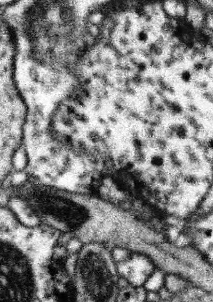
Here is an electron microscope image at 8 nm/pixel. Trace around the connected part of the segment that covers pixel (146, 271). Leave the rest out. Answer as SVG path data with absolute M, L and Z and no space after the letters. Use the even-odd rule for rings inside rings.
M113 247L111 257L118 276L125 278L132 286L143 286L146 278L154 270L158 270L146 255L132 252L124 247Z

